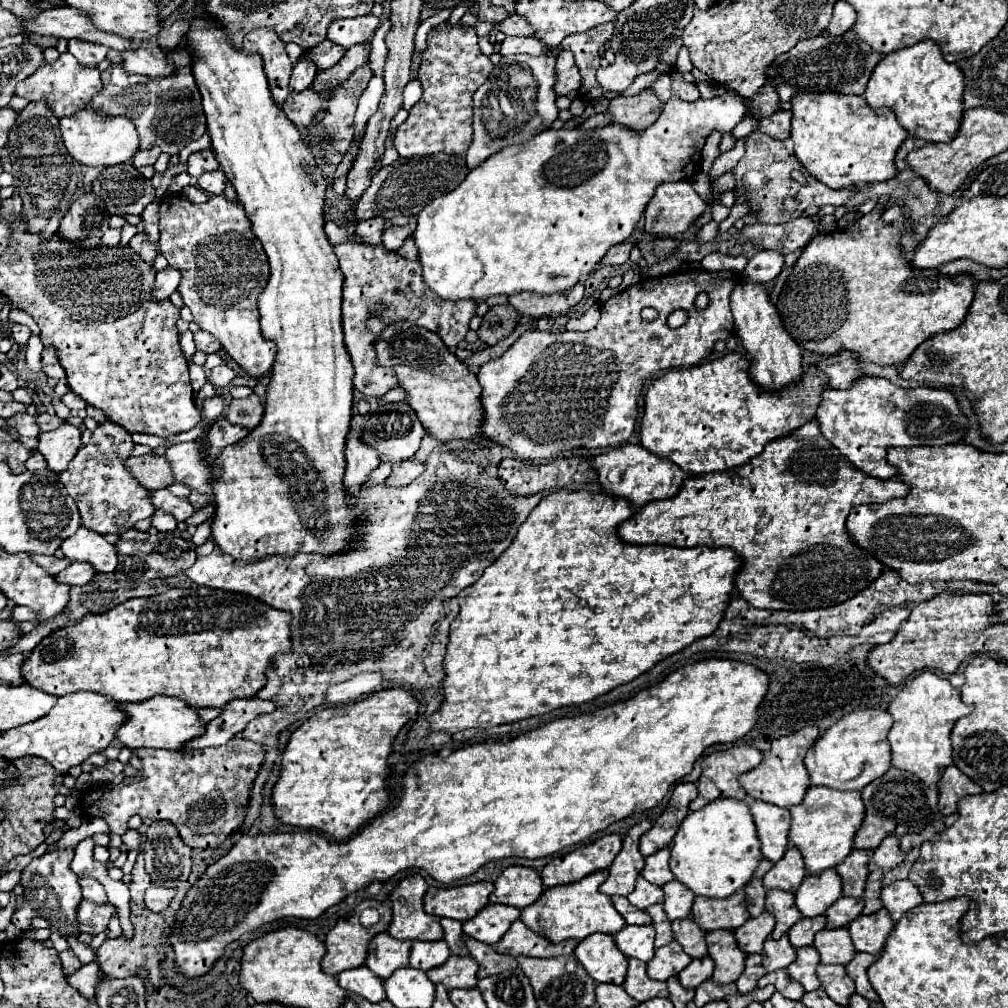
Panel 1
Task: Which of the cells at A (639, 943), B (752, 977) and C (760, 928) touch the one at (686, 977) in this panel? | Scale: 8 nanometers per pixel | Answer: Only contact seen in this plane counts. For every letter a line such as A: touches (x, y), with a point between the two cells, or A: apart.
A: apart
B: apart
C: apart

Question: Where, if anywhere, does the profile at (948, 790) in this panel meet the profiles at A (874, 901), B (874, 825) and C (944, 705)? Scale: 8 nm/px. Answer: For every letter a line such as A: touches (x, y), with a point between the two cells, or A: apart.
A: apart
B: touches (937, 800)
C: touches (943, 773)

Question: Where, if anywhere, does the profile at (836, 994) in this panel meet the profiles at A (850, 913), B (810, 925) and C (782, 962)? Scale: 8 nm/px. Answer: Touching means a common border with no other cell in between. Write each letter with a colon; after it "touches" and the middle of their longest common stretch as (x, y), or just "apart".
A: apart
B: apart
C: apart

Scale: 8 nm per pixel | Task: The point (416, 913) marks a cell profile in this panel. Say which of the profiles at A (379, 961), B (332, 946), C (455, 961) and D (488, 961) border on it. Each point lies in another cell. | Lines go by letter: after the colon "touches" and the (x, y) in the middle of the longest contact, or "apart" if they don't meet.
A: touches (398, 938)
B: touches (391, 914)
C: apart
D: apart

